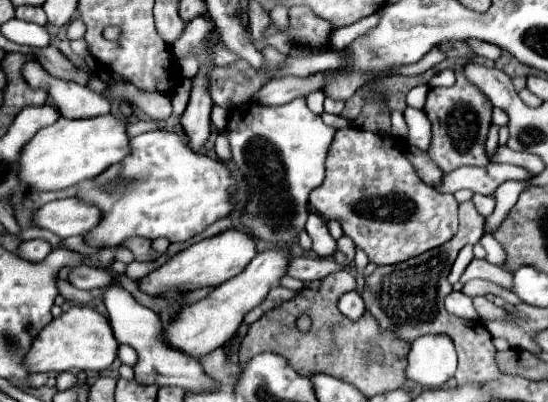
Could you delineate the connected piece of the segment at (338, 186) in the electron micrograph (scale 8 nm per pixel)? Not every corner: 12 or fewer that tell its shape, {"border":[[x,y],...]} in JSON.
{"border":[[339,129],[309,203],[375,265],[447,243],[457,201],[393,135]]}

